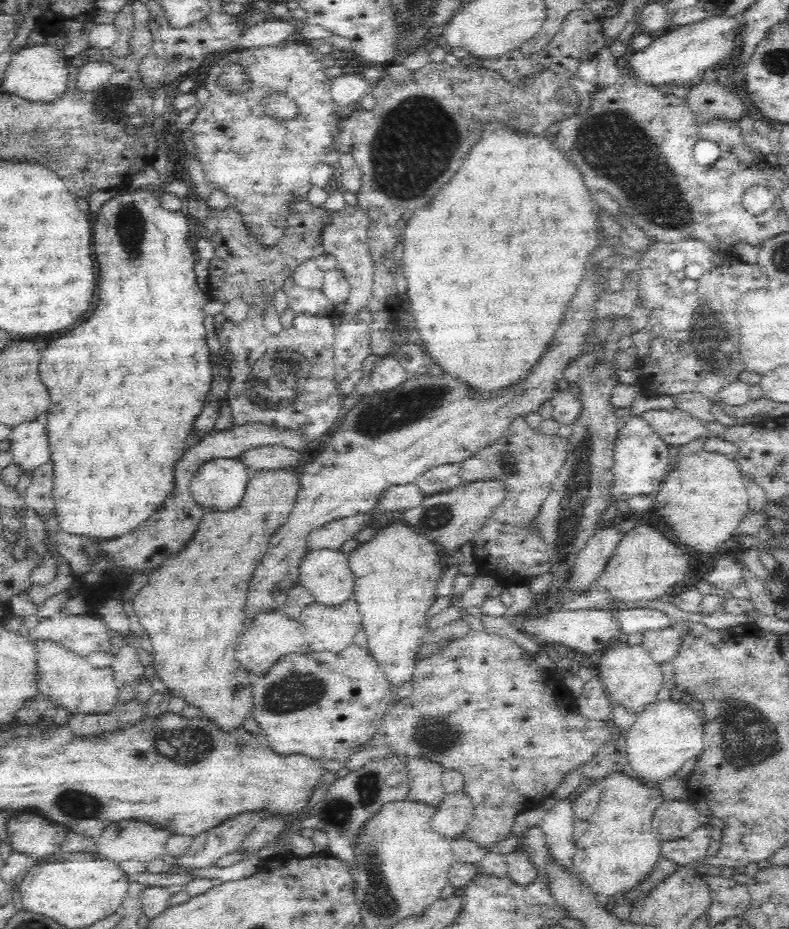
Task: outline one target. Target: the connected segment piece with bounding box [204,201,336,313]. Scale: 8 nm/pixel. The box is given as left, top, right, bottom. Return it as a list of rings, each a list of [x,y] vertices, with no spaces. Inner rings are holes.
[[[310,201],[295,203],[287,216],[288,226],[279,238],[279,241],[271,247],[262,247],[260,244],[249,240],[248,232],[244,228],[236,228],[236,209],[228,206],[226,210],[211,209],[209,218],[204,224],[206,232],[204,236],[208,238],[214,246],[214,254],[208,264],[208,283],[205,290],[208,299],[217,300],[222,304],[228,304],[234,300],[242,300],[251,308],[257,308],[260,312],[266,313],[272,300],[276,298],[276,292],[282,289],[284,281],[291,277],[291,274],[304,262],[315,259],[316,256],[325,252],[322,246],[325,229],[334,223],[336,212],[314,206]]]

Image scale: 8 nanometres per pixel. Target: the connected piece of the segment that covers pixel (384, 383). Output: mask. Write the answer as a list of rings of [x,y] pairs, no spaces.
[[[384,356],[377,365],[370,376],[369,391],[382,394],[384,392],[394,392],[404,386],[408,374],[398,364],[396,356]]]

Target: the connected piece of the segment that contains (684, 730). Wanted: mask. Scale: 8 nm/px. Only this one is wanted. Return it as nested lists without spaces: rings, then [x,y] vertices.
[[[671,699],[648,704],[627,728],[623,742],[627,758],[627,772],[643,786],[658,787],[682,768],[693,756],[703,751],[704,719],[698,718],[689,706]]]

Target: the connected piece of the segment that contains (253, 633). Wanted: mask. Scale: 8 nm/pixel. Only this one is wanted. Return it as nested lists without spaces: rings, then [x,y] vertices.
[[[276,610],[260,612],[254,624],[240,636],[238,642],[238,660],[242,662],[245,670],[252,674],[264,676],[284,655],[296,653],[305,643],[305,631],[296,620],[291,620],[286,614],[280,615]]]

